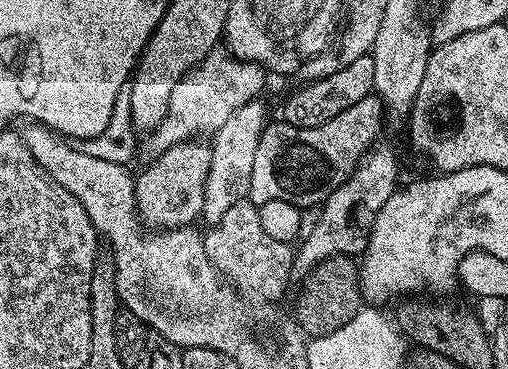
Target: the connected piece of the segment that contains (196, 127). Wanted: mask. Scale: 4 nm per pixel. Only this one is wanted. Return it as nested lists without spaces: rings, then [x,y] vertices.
[[[215,50],[202,63],[190,71],[176,84],[172,90],[172,102],[168,104],[168,114],[160,126],[153,128],[141,145],[141,155],[146,155],[147,161],[154,161],[166,150],[195,138],[213,134],[248,102],[259,99],[263,94],[262,87],[266,84],[267,69],[261,64],[253,64],[251,60],[239,60],[226,50]]]

